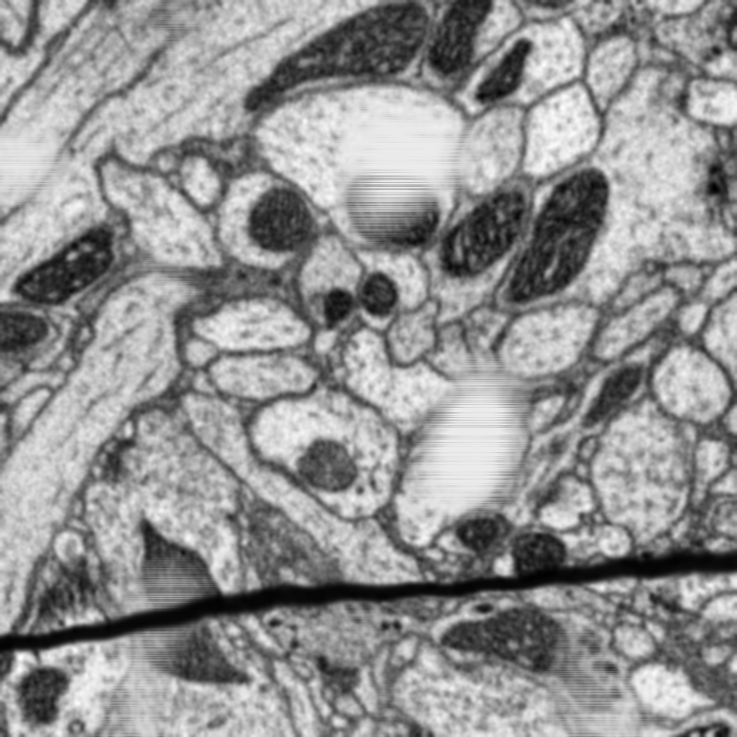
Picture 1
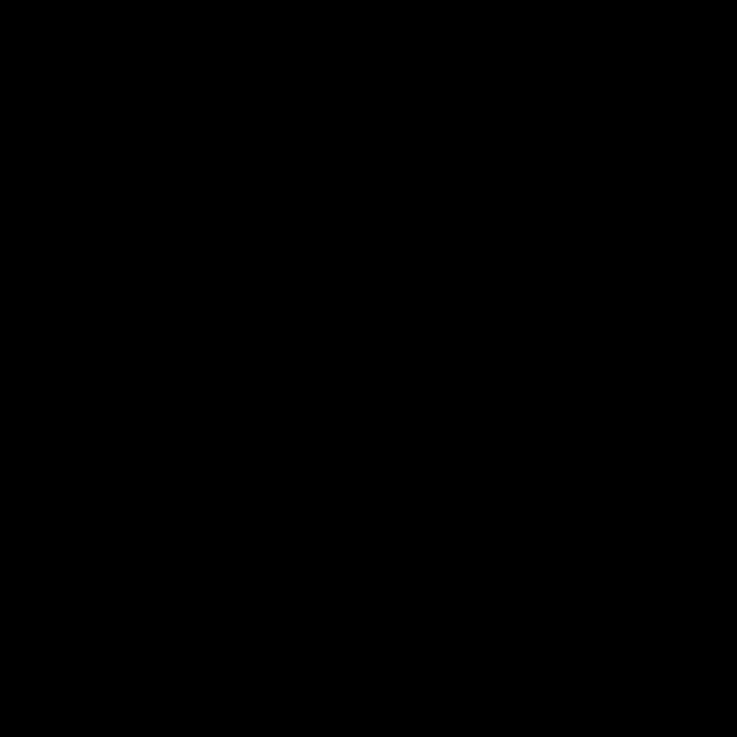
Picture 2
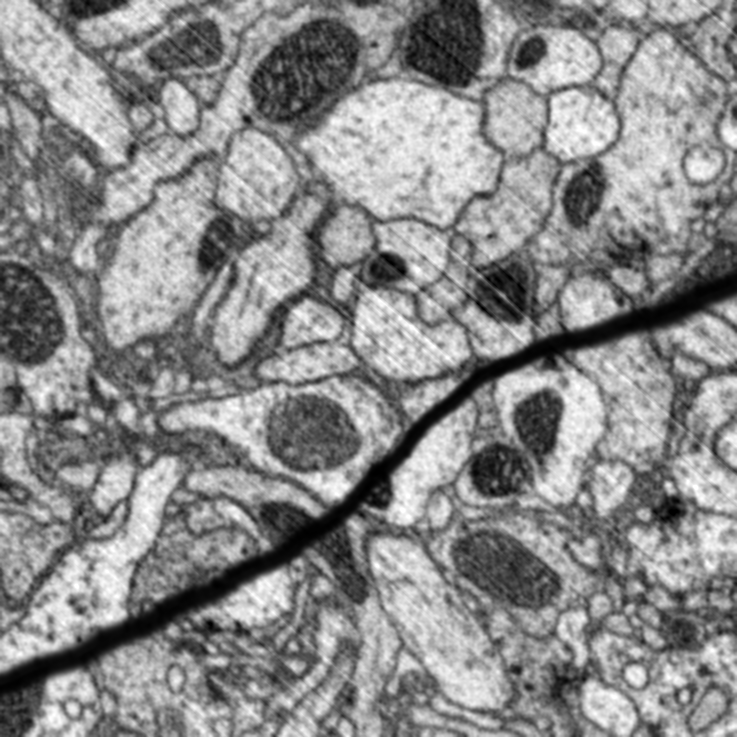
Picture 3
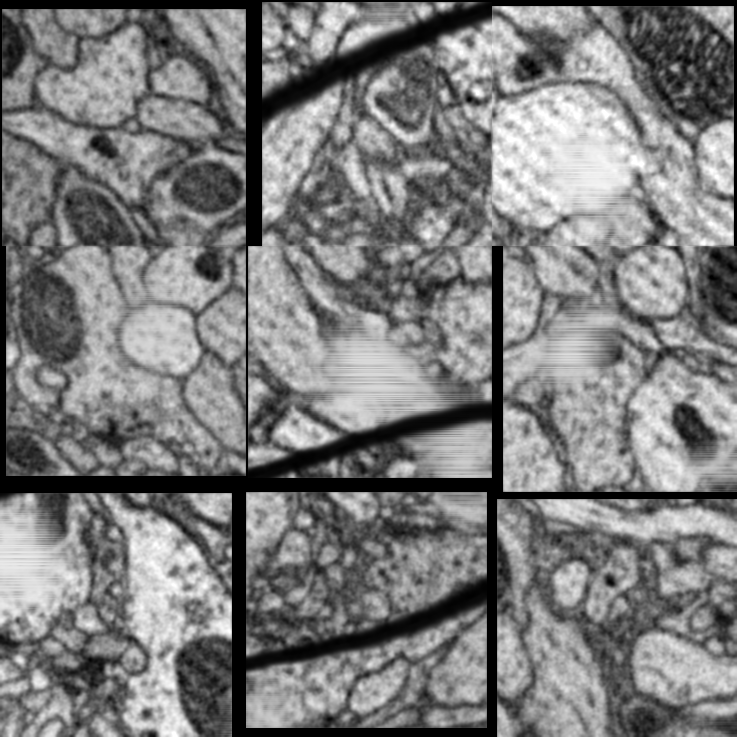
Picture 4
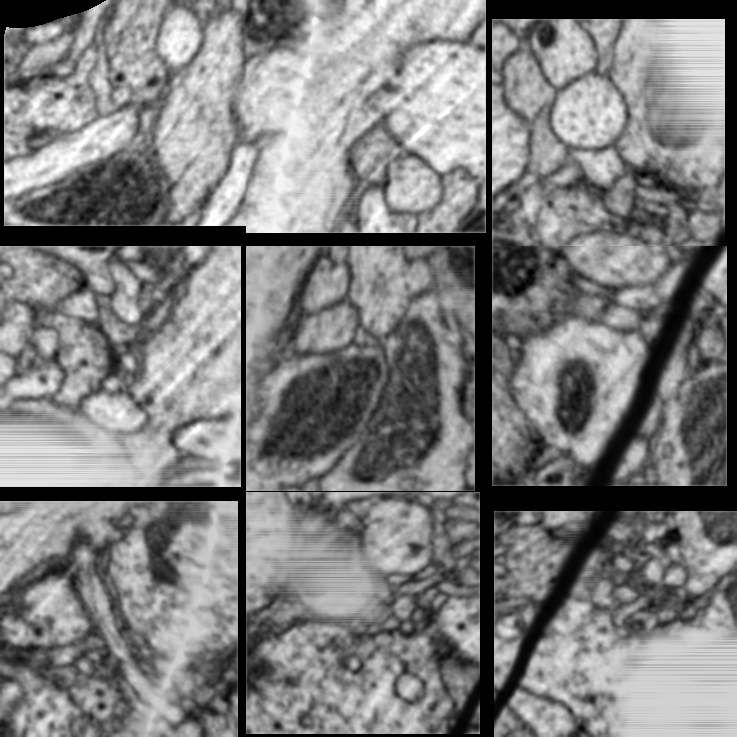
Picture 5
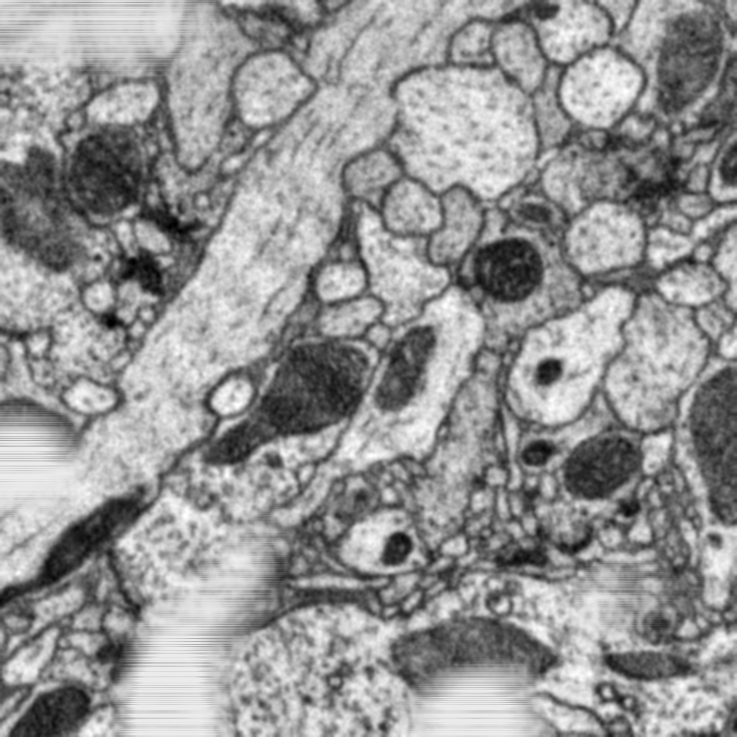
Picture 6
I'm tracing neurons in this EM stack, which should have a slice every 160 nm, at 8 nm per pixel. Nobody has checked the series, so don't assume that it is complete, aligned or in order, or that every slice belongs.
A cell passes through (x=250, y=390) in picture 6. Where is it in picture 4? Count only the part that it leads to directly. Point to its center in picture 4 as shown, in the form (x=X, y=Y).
(x=295, y=431)

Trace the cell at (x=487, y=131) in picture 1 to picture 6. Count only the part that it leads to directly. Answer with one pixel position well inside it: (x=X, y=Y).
(x=516, y=50)

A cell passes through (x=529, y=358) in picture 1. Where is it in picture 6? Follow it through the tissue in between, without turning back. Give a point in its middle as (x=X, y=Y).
(x=608, y=236)

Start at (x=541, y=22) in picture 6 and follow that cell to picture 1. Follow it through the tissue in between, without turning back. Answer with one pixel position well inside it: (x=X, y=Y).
(x=539, y=57)

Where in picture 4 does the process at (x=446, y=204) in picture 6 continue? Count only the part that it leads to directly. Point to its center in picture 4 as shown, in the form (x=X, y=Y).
(x=58, y=48)

